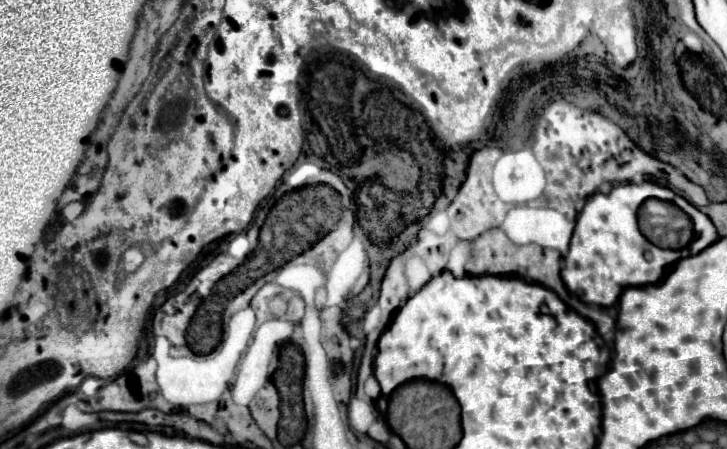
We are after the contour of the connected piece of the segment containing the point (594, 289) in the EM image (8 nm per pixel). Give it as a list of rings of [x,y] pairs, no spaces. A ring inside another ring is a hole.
[[[656,182],[644,184],[620,184],[608,194],[592,194],[582,212],[578,214],[574,236],[570,242],[570,250],[564,258],[562,280],[572,294],[576,294],[586,304],[596,306],[612,306],[618,296],[632,286],[646,286],[656,284],[664,272],[676,264],[680,252],[676,250],[662,250],[650,244],[642,232],[638,230],[638,208],[644,200],[658,198],[672,202],[676,194],[660,186]],[[644,250],[650,250],[652,260],[644,258]]]

